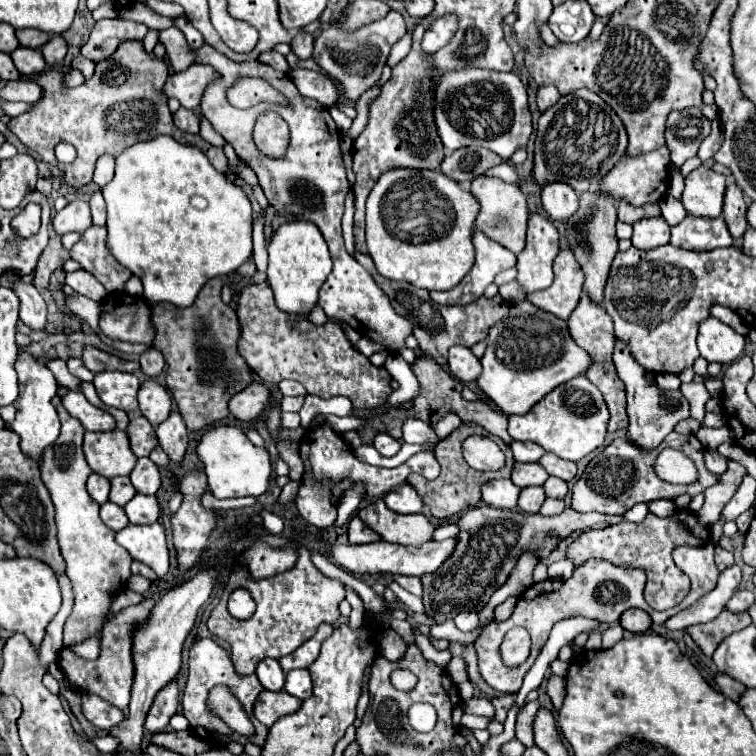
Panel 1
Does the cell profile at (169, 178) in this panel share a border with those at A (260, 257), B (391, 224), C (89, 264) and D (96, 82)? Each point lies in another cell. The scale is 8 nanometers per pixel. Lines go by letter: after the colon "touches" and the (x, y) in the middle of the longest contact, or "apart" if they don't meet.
A: touches (251, 239)
B: apart
C: touches (113, 255)
D: touches (180, 143)

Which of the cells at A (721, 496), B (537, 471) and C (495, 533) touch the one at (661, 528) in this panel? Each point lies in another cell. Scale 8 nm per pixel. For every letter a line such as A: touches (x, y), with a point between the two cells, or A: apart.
A: touches (702, 521)
B: apart
C: touches (594, 527)

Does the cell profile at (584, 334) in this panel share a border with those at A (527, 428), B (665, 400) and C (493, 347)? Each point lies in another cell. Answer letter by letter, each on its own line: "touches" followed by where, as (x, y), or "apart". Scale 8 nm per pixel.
A: touches (602, 397)
B: touches (624, 386)
C: touches (579, 346)

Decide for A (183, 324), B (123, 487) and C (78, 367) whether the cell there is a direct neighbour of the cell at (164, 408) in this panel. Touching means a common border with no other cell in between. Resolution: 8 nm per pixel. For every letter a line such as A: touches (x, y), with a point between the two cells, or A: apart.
A: touches (169, 393)
B: apart
C: apart

